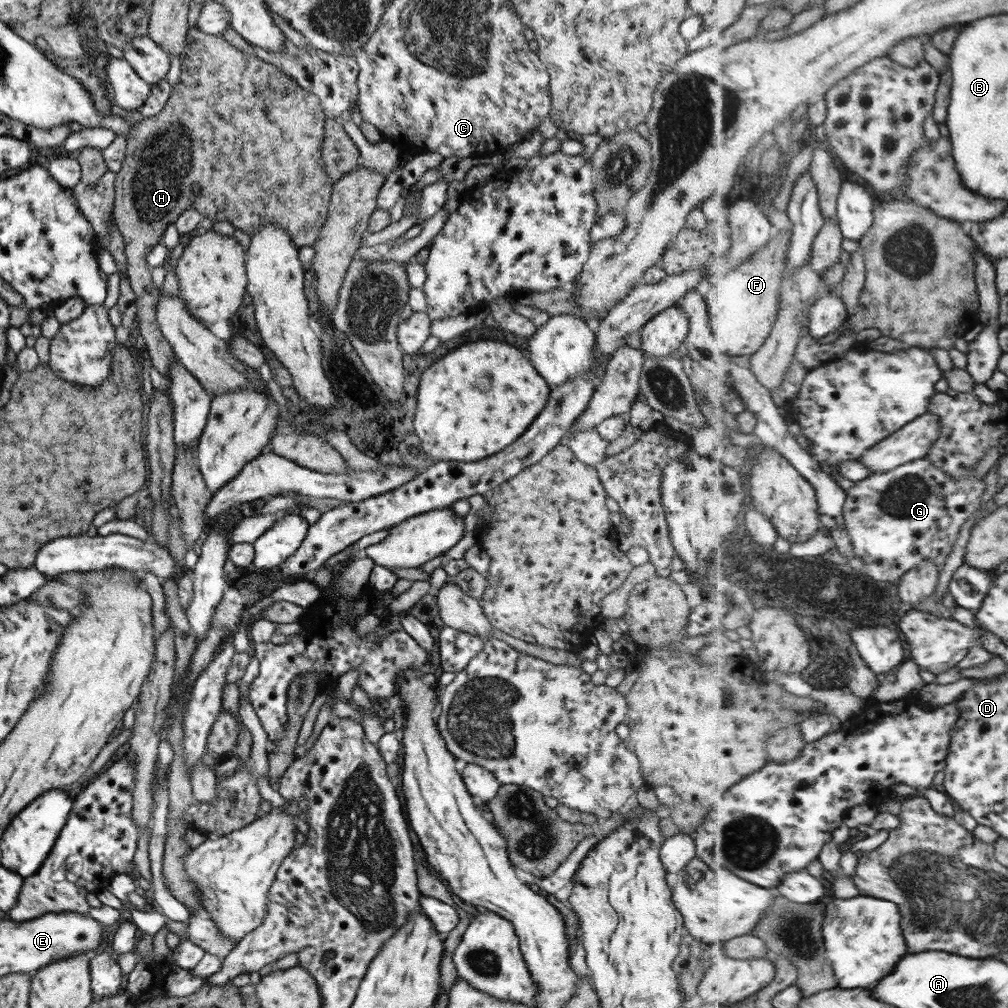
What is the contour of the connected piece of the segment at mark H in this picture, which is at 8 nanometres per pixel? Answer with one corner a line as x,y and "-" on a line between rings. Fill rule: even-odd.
195,26
187,31
187,40
185,40
185,57
187,60
180,60
181,74
178,82
170,91
169,99
163,109
155,116
149,116
139,122
132,124
132,129
128,132
128,140
125,142
124,157
119,172
115,174
114,201
112,206
112,220
117,230
123,238
123,250
125,255
126,277
128,278
130,288
136,296
136,317
138,318
138,329
141,338
145,343
150,362
160,375
168,381
168,368
173,363
179,363
174,357
171,345
165,340
165,337
159,330
159,325
155,321
155,305
158,301
158,289
151,283
151,267
145,263
145,254
150,248
161,241
163,231
169,224
188,208
194,208
199,214
207,214
212,221
225,220
238,228
240,232
248,234
250,237
261,225
280,225
284,228
286,235
289,236
293,246
311,246
315,242
319,229
324,223
327,216
327,207
329,195
332,190
333,181
325,175
321,162
320,146
323,136
323,123
326,119
320,106
319,100
299,87
290,77
287,77
280,69
260,60
255,56
244,54
230,46
219,35
203,34

